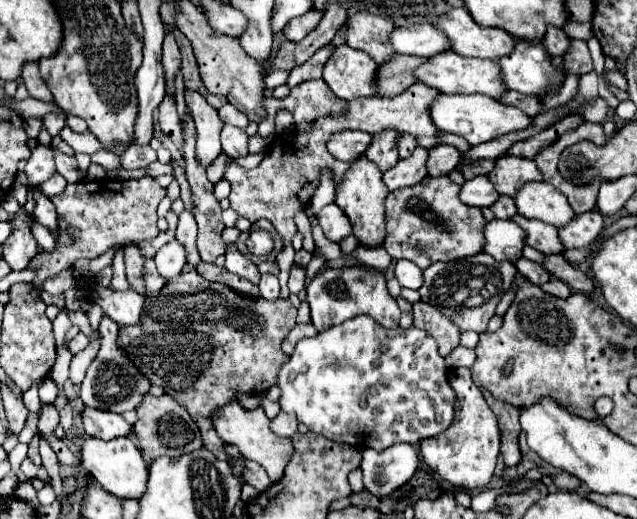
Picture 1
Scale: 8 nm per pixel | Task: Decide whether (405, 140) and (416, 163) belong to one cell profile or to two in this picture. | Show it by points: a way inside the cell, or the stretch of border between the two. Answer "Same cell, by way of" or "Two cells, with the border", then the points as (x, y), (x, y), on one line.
Two cells, with the border (399, 159), (405, 159), (410, 157), (410, 155), (414, 152), (414, 149), (418, 147), (418, 145)

